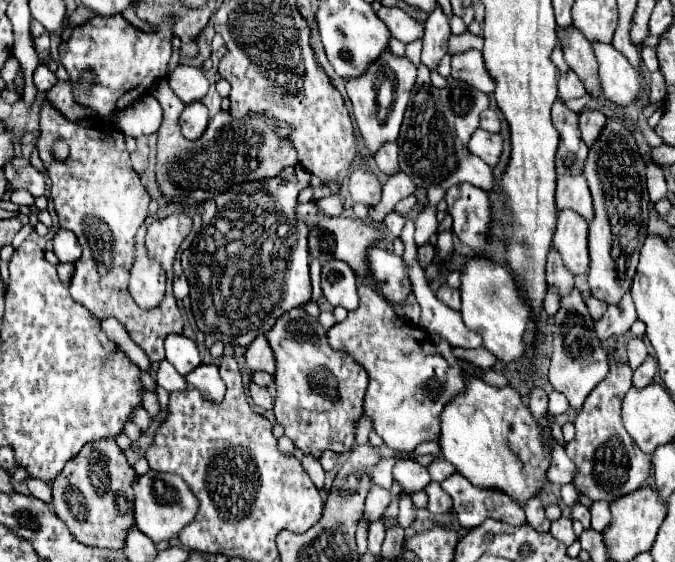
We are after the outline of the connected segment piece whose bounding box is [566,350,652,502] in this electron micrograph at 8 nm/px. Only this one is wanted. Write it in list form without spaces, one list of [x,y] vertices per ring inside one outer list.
[[[608,350],[608,360],[610,372],[588,394],[582,412],[576,416],[576,436],[566,444],[566,454],[578,466],[578,474],[574,478],[576,488],[590,500],[614,502],[620,496],[642,488],[652,474],[652,464],[622,424],[622,400],[632,386],[632,370],[628,370],[628,364],[622,362],[614,350]]]

